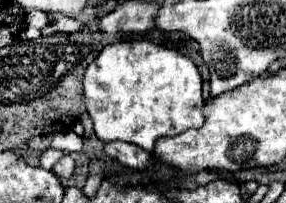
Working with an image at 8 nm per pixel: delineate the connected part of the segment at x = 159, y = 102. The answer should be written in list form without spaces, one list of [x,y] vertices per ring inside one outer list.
[[[149,40],[117,42],[103,48],[85,70],[83,94],[95,134],[103,142],[121,140],[153,152],[159,138],[177,136],[205,124],[205,102],[197,66],[175,48],[165,48]]]

